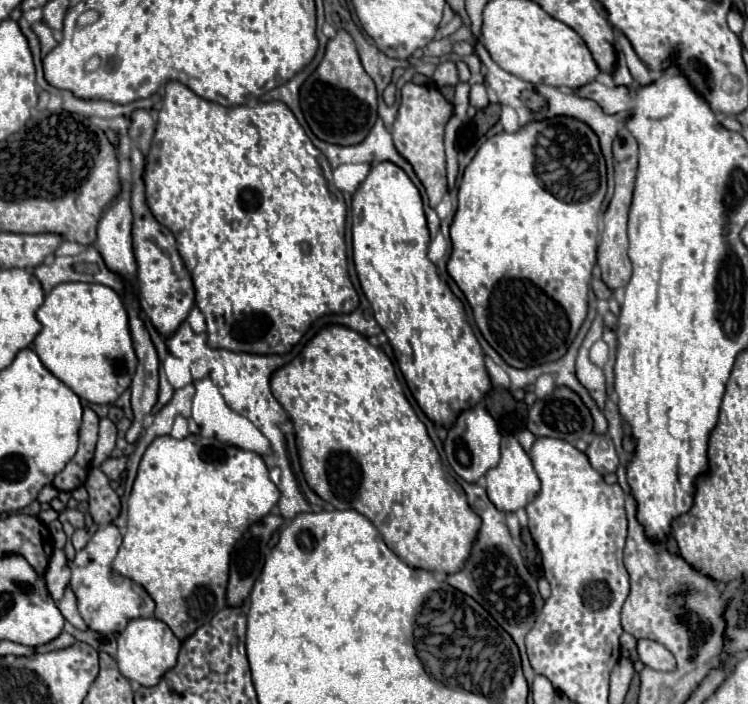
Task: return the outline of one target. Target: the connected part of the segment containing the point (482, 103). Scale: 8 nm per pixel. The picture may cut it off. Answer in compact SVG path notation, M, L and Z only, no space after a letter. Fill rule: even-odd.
M472 85L470 89L470 105L474 105L476 109L486 109L488 107L488 93L484 85Z

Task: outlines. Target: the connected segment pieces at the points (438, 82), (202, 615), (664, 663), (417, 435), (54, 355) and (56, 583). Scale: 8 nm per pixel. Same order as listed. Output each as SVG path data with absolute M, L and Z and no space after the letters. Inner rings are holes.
M446 61L442 65L438 65L438 69L432 75L432 85L436 87L444 87L444 85L458 85L458 71L456 65Z
M170 435L156 437L140 461L128 497L128 527L112 563L112 575L140 583L156 603L154 617L164 621L184 641L198 627L206 625L214 613L224 609L232 545L254 521L266 517L278 499L280 491L270 481L266 463L254 451L242 451L200 435L188 435L180 441Z
M638 639L638 655L646 667L652 667L658 671L674 671L676 669L674 655L656 641Z
M326 325L304 345L298 357L274 371L270 387L294 425L300 467L318 497L336 509L360 511L374 523L384 543L412 567L452 573L464 565L480 517L468 507L466 495L456 487L456 481L446 475L424 423L404 397L394 365L382 349L370 345L354 329Z
M60 283L46 295L36 317L42 323L42 331L34 339L34 351L38 353L44 367L62 383L66 383L80 399L98 405L112 405L130 387L138 359L132 347L128 313L122 297L116 291L94 283Z
M54 551L44 579L46 579L46 587L52 595L52 599L60 601L62 595L64 595L64 589L70 581L70 569L68 569L68 561L66 561L64 551Z

